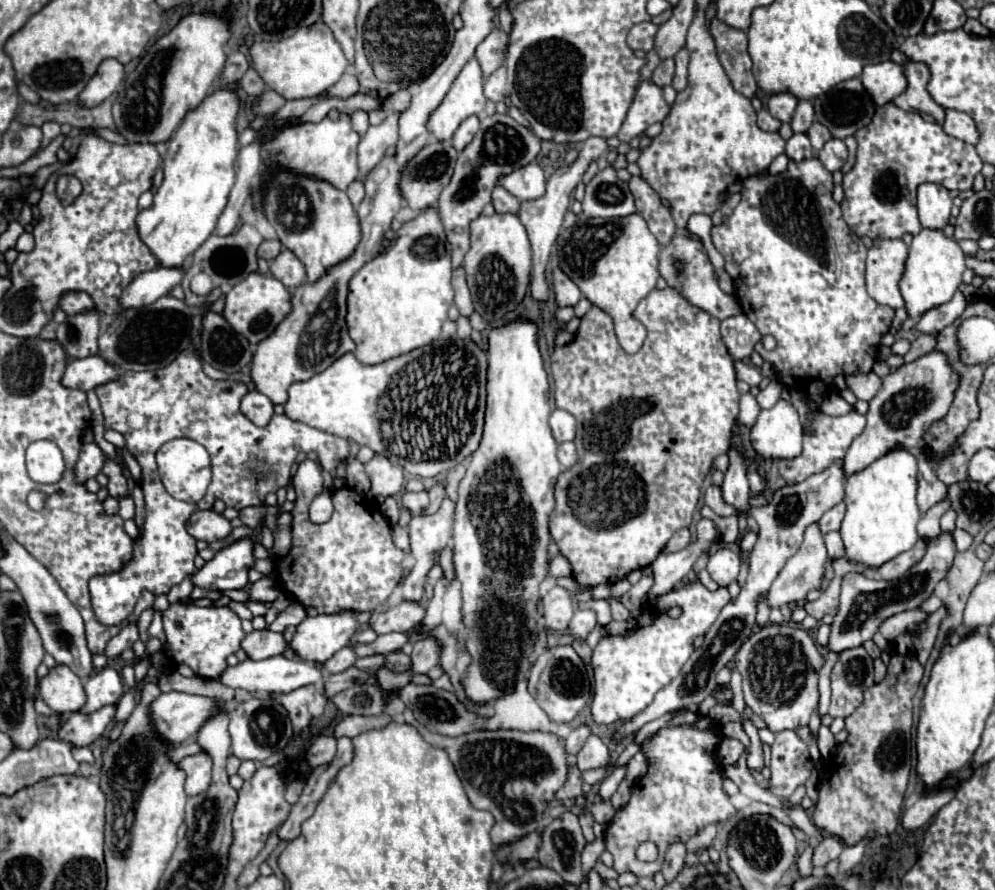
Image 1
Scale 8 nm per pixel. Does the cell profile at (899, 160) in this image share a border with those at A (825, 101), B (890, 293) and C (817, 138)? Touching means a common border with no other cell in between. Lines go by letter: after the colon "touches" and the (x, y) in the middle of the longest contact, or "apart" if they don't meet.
A: touches (869, 123)
B: touches (887, 238)
C: apart

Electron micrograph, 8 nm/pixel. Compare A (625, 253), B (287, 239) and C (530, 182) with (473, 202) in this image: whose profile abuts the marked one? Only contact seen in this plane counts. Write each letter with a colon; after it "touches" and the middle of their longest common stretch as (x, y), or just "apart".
A: apart
B: apart
C: touches (516, 168)

